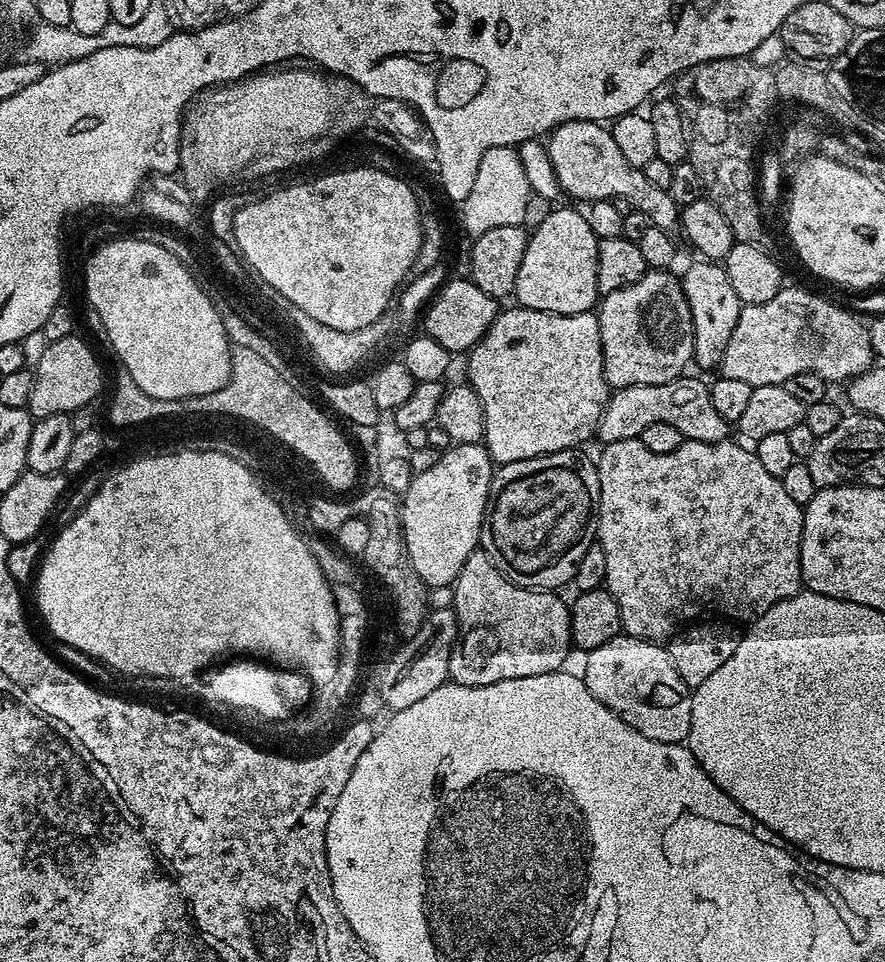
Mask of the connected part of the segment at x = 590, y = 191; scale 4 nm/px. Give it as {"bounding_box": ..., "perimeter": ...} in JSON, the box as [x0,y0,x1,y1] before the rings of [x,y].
{"bounding_box":[546,120,680,231],"perimeter":[[[571,120],[552,130],[546,142],[552,169],[561,191],[574,198],[591,202],[613,197],[626,198],[633,211],[646,214],[649,223],[658,229],[675,231],[679,227],[680,206],[667,191],[647,181],[643,169],[630,166],[619,152],[611,129],[592,120]]]}

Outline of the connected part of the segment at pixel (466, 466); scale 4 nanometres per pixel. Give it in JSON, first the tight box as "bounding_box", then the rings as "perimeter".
{"bounding_box":[399,443,493,588],"perimeter":[[[483,443],[457,444],[447,452],[440,453],[438,462],[434,462],[431,470],[415,473],[409,488],[403,492],[399,509],[400,526],[404,533],[404,550],[408,553],[408,561],[412,563],[418,578],[429,588],[455,585],[462,566],[466,566],[466,558],[470,558],[470,554],[477,551],[480,530],[484,526],[488,510],[488,491],[492,485],[493,471],[492,456]]]}

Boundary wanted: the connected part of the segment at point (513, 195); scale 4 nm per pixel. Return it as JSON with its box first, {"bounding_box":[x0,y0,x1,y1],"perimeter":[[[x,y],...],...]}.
{"bounding_box":[459,147,532,238],"perimeter":[[[515,147],[491,148],[482,154],[474,186],[470,186],[470,194],[459,205],[460,220],[472,238],[494,230],[494,226],[523,225],[526,202],[531,195],[532,187],[528,185],[526,170],[522,170],[519,151]]]}

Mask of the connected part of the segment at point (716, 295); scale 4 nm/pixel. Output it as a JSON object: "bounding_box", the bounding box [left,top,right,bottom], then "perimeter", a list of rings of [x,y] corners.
{"bounding_box":[682,263,742,369],"perimeter":[[[699,263],[690,265],[682,275],[686,302],[690,306],[690,318],[694,326],[692,358],[695,367],[715,369],[726,354],[726,342],[730,342],[734,326],[738,326],[738,314],[742,305],[738,294],[734,294],[734,286],[730,283],[723,263]]]}

